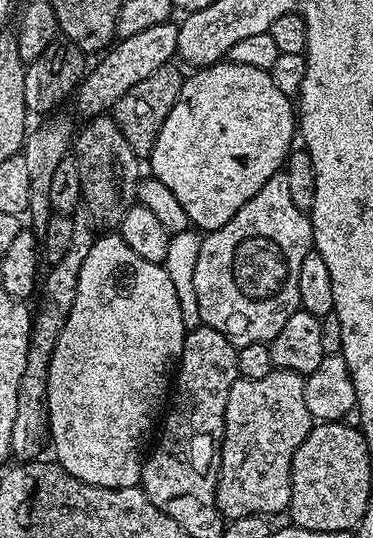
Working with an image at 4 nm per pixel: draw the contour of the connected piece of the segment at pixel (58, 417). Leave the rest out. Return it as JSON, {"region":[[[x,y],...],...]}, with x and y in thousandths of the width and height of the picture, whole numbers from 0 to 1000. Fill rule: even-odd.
{"region":[[[314,437],[257,439],[249,459],[239,459],[239,474],[228,474],[228,489],[217,489],[217,511],[206,526],[206,556],[196,556],[196,571],[174,593],[174,608],[158,617],[158,628],[137,662],[137,675],[126,680],[126,736],[121,743],[131,820],[139,829],[147,825],[145,855],[158,859],[174,877],[241,901],[292,905],[295,909],[365,905],[381,896],[389,836],[397,833],[399,822],[429,788],[432,770],[450,751],[453,725],[464,716],[464,695],[472,691],[480,665],[491,660],[491,632],[501,628],[504,617],[507,613],[485,593],[485,563],[475,563],[475,541],[464,533],[464,519],[453,519],[448,502],[434,493],[397,489],[389,481],[378,481],[378,474],[346,467],[340,454]]]}

